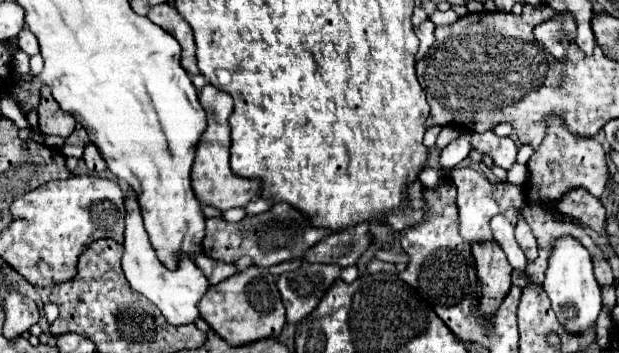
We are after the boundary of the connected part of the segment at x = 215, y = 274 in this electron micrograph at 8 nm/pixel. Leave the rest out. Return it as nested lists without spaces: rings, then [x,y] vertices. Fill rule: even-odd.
[[[198,254],[194,258],[194,264],[204,272],[204,276],[210,280],[212,286],[220,284],[222,280],[230,278],[232,274],[236,274],[236,266],[234,264],[226,264],[226,262],[220,262],[220,260],[214,260],[210,256],[204,256],[204,254]]]

